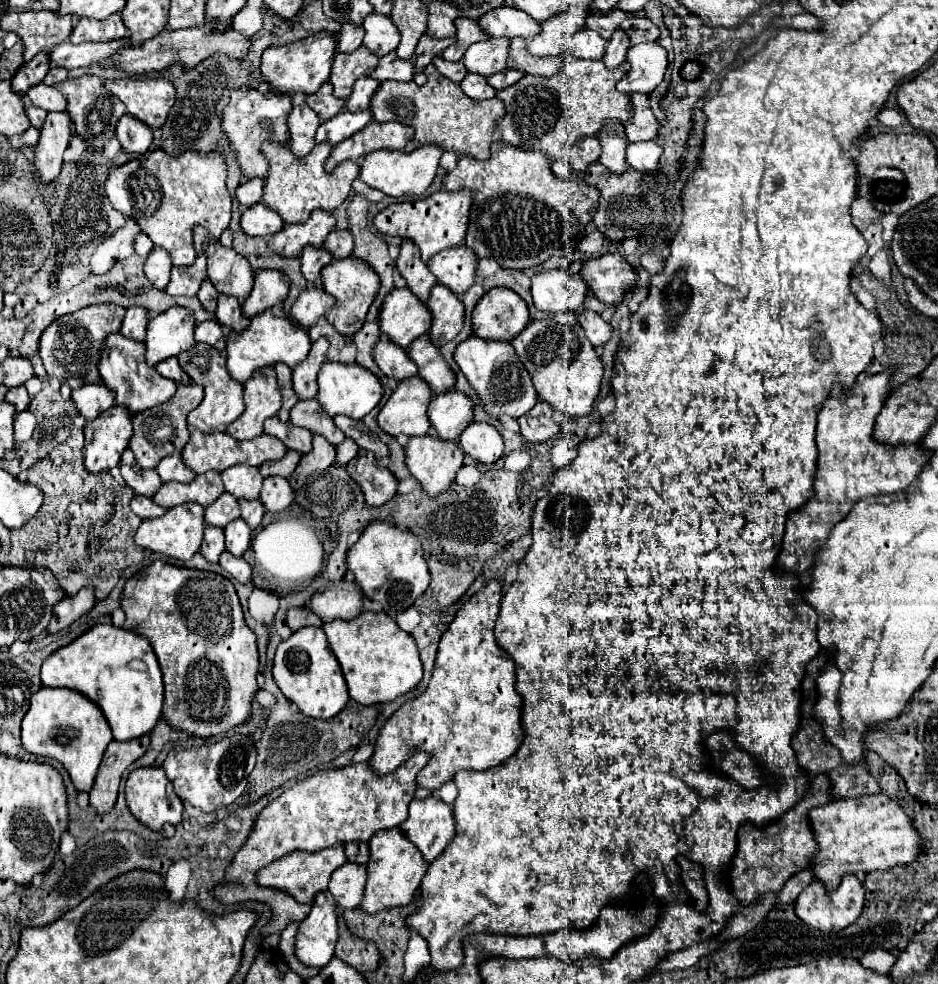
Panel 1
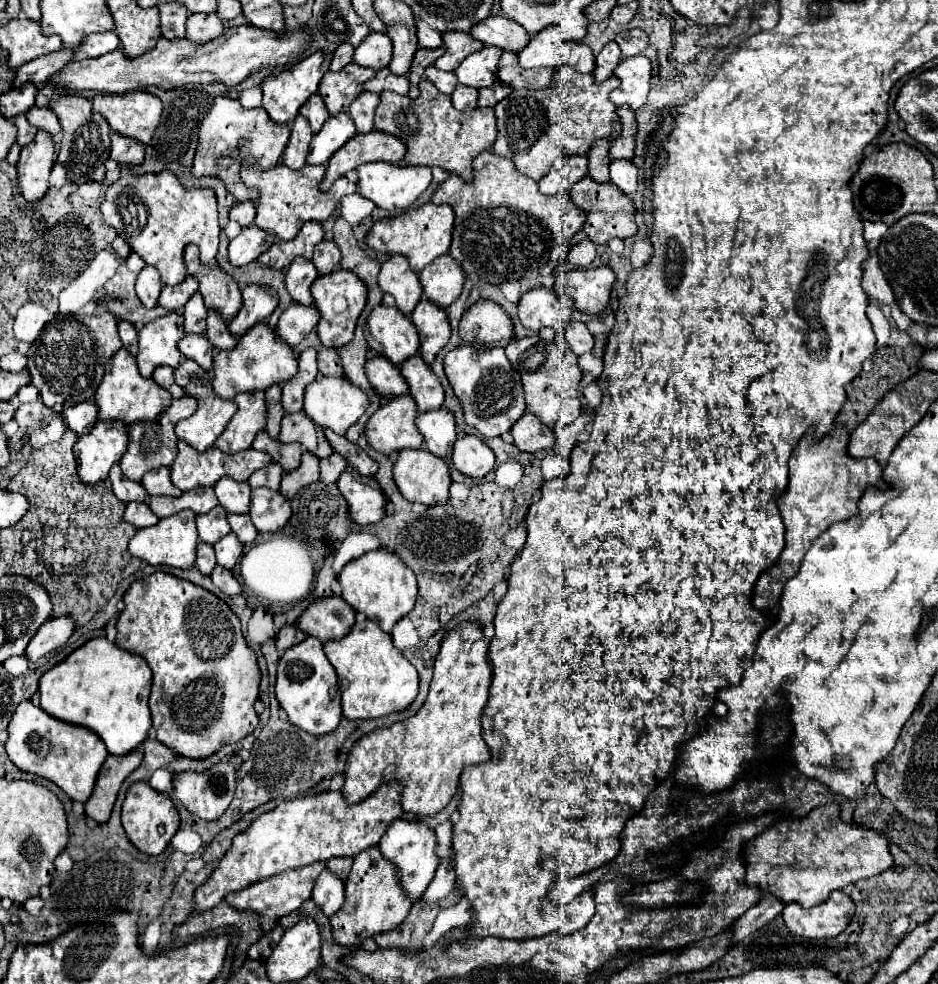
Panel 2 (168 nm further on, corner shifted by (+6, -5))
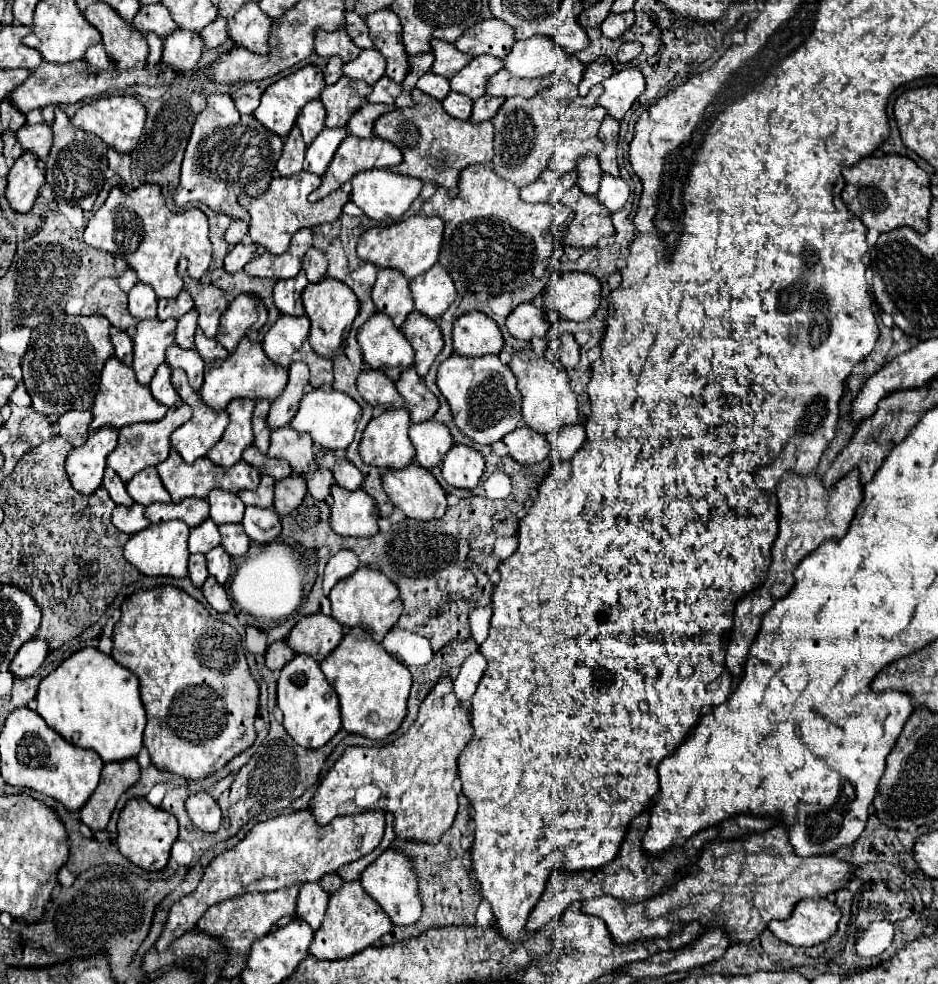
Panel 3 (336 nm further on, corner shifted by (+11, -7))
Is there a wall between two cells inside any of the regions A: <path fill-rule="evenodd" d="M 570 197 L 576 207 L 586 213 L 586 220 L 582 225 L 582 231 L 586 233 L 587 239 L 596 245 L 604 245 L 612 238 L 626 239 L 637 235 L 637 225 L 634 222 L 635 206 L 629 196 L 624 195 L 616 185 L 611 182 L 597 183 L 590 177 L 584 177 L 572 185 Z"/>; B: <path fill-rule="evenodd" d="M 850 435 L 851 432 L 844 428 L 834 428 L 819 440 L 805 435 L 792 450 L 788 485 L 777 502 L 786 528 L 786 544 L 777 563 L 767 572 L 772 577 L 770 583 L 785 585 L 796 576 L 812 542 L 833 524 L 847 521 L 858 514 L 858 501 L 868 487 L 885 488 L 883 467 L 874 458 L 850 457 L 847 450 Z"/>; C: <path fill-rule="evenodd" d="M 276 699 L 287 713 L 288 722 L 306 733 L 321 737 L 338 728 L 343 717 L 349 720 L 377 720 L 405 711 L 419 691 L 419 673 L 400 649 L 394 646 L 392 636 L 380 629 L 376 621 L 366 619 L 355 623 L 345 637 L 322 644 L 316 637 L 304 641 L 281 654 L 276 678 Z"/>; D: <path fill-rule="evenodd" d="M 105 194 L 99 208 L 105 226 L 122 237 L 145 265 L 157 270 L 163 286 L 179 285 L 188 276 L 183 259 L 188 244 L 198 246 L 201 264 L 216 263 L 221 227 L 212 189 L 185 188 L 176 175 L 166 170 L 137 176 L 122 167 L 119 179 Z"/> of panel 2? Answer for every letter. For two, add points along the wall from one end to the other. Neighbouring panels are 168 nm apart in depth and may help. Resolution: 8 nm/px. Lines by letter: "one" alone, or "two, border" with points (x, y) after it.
A: one
B: one
C: two, border (323, 644), (323, 653), (331, 664), (337, 679), (343, 716)
D: one

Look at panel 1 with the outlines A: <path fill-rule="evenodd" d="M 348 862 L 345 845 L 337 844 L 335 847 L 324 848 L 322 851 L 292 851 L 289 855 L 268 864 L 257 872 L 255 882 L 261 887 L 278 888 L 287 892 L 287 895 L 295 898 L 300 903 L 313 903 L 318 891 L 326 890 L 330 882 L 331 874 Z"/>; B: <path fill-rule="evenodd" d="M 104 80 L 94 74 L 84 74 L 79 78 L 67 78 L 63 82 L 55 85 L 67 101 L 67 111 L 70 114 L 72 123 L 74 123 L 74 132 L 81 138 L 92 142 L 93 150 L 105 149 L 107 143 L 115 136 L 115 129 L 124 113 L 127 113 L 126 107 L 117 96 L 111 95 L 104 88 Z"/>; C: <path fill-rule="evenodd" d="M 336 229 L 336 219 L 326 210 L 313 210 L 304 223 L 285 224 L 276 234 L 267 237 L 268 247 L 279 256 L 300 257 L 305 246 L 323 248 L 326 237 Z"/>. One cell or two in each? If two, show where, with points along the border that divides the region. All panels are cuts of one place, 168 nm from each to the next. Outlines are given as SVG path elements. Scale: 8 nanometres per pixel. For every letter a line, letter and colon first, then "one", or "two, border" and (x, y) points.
A: one
B: one
C: one

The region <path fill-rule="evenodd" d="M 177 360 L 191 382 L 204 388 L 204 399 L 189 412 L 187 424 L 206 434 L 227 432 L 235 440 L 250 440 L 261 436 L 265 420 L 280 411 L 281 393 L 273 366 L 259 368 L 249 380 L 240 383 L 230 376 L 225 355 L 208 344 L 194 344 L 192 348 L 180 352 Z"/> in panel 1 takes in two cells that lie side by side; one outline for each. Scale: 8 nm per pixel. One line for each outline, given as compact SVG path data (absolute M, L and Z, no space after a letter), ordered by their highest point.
M197 343L192 348L180 352L177 360L179 360L180 367L192 379L191 382L202 385L205 392L202 402L189 412L187 424L206 434L226 432L228 426L245 410L245 405L243 383L233 380L230 376L225 355L208 344Z
M265 366L254 371L252 377L243 383L245 410L236 418L226 432L235 440L250 440L263 434L263 424L265 420L277 415L281 407L281 393L278 384L278 377L273 366Z

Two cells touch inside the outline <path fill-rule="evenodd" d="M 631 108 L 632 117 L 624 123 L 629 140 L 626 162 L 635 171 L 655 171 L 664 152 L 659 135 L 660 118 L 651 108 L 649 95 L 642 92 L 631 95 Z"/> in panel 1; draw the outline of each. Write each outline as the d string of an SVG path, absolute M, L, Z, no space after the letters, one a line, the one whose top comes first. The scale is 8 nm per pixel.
M637 92L631 95L632 117L624 123L629 143L660 140L660 118L655 116L649 95Z
M660 140L638 141L628 143L626 162L635 171L652 172L658 169L658 160L662 157L664 148Z

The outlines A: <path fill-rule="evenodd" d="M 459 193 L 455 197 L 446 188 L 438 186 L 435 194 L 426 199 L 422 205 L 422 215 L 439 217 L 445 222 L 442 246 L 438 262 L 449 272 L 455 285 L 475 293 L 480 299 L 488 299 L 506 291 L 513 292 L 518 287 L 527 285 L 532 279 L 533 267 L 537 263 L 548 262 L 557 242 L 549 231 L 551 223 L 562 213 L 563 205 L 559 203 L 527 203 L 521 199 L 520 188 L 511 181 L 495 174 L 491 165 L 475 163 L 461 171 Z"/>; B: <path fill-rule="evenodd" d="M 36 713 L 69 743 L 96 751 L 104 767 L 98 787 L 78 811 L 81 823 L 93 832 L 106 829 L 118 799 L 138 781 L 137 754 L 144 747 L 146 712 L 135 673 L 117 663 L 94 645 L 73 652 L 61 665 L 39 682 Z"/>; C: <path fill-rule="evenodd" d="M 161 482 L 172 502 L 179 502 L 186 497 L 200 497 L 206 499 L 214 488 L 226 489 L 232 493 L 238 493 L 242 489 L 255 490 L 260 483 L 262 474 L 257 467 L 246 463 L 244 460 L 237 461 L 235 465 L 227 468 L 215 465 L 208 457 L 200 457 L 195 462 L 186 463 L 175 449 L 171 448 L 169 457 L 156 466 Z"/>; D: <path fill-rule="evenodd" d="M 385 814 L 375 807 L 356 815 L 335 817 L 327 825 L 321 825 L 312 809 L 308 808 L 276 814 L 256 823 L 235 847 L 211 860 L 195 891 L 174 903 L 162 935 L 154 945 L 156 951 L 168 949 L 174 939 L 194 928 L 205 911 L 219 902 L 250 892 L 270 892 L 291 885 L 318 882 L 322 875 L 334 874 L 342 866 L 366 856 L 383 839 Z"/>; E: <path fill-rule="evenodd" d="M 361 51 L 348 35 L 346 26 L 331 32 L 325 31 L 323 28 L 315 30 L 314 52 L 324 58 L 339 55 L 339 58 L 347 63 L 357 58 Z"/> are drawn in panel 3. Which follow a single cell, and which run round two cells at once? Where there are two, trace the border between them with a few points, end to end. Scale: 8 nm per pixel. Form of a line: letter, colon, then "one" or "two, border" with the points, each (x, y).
A: one
B: two, border (135, 758), (125, 758), (104, 764)
C: one
D: one
E: one

